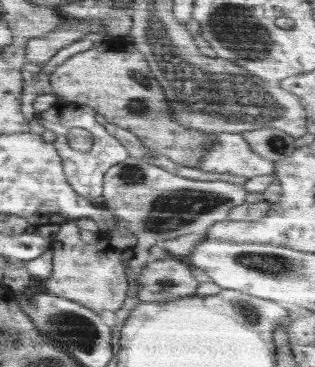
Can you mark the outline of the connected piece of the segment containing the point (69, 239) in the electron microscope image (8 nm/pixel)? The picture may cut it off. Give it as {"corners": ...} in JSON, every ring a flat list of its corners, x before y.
{"corners":[[117,218,119,229,109,231,109,235,101,233,101,235,105,235,103,239,87,245,80,239,78,223,71,223,71,221,73,220,60,224,57,237,55,241,51,242,51,248,54,251,52,273,43,283,44,291,75,301,97,314,107,310,121,314,130,287,129,277,125,272,125,259,129,261,131,257,134,257,138,238,131,233,125,220]]}

